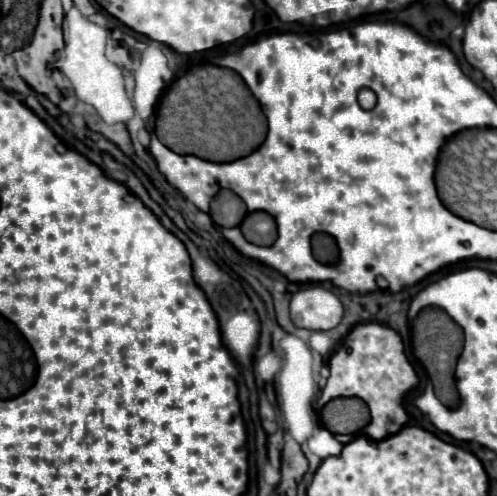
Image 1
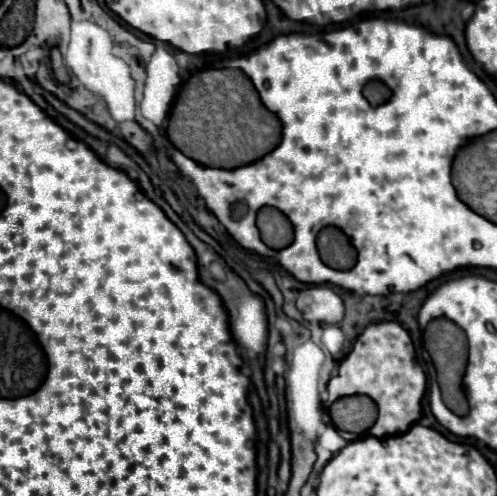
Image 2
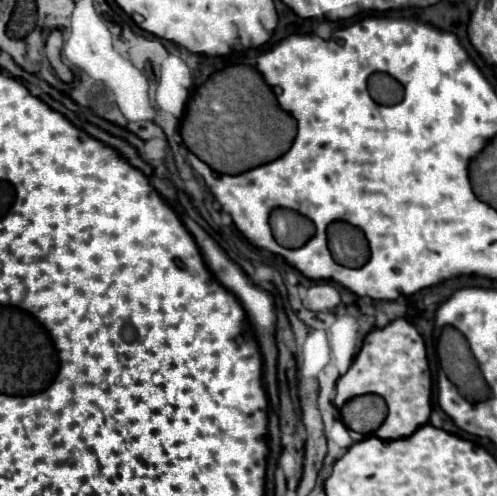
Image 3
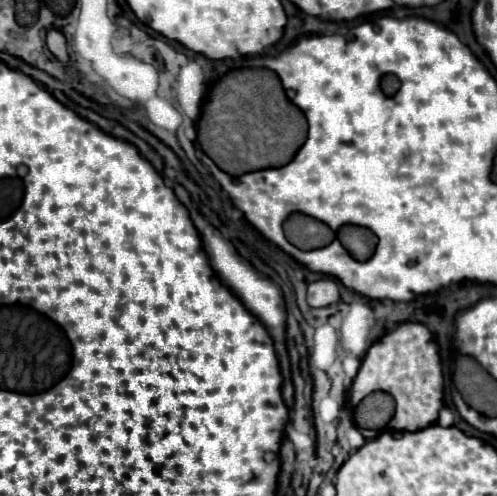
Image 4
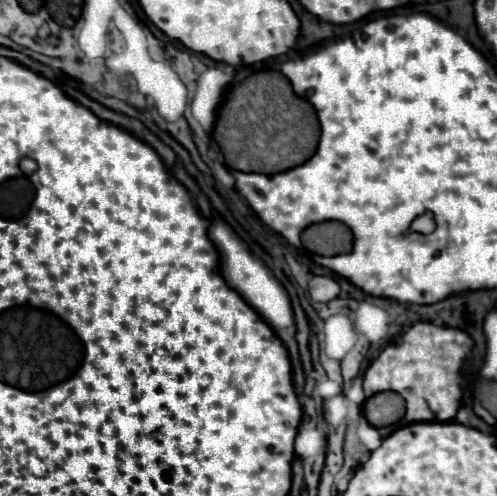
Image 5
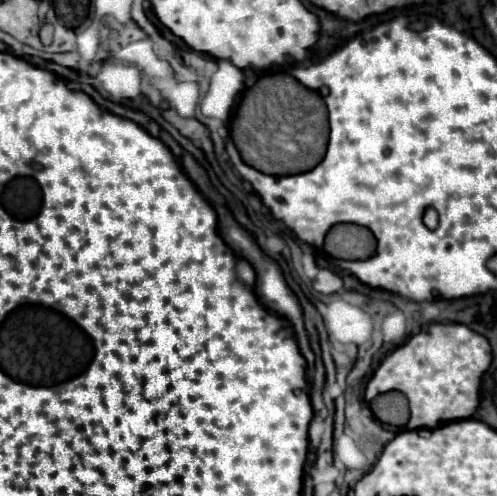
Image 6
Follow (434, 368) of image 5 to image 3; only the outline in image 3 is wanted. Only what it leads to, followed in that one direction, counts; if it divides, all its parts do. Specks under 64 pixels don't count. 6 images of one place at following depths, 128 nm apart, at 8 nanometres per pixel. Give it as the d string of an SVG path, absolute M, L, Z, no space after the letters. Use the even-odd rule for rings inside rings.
M404 318L394 320L386 328L374 328L366 336L364 346L360 354L354 358L352 368L336 384L334 404L342 408L348 400L362 394L378 394L388 404L388 418L384 420L384 426L376 430L376 436L382 440L396 440L410 436L428 422L432 412L430 406L432 376L426 358L424 338L408 320ZM426 376L428 376L428 386L426 386Z

